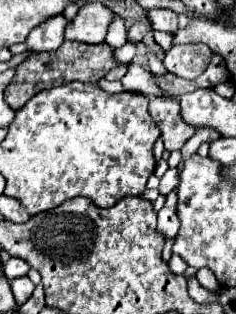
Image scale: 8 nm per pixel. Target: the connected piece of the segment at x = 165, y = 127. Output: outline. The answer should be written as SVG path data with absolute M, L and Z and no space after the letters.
M150 98L150 116L156 122L156 126L160 128L164 146L170 152L180 150L180 146L184 146L192 138L192 134L196 132L196 128L188 126L182 120L178 100Z

